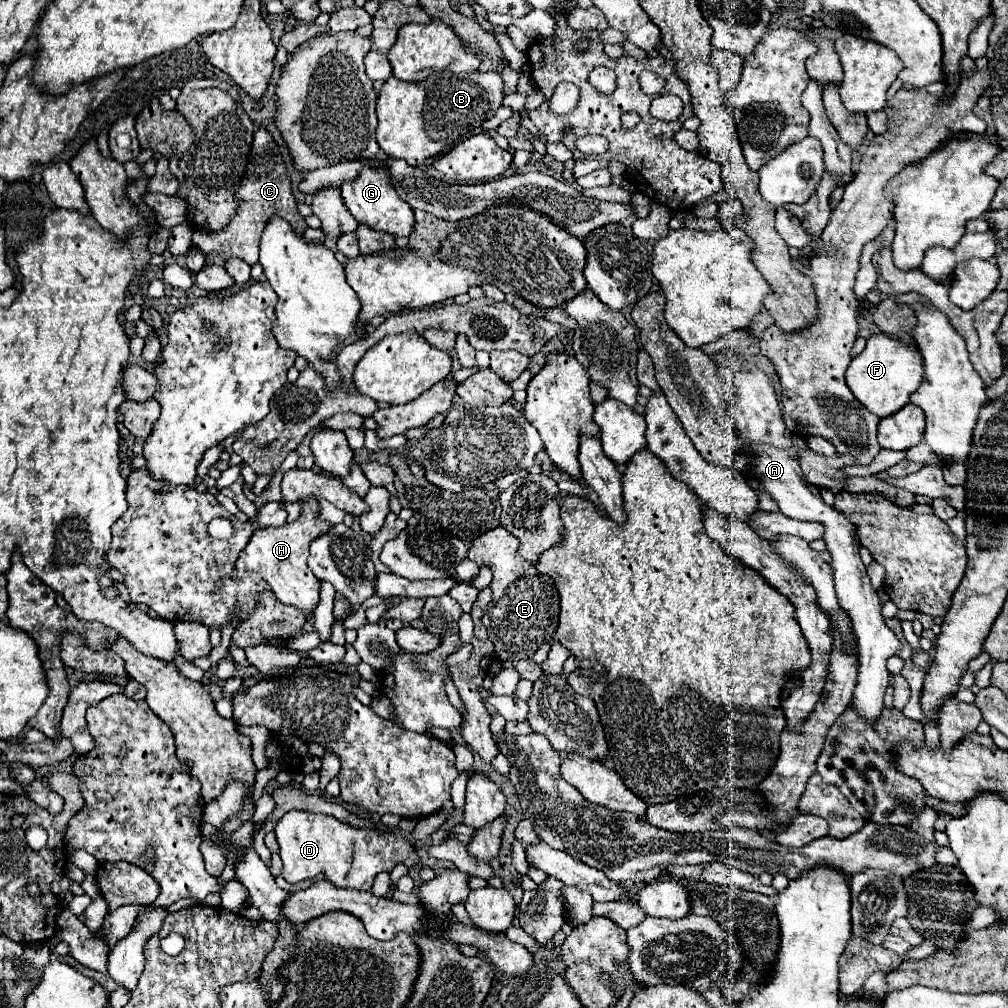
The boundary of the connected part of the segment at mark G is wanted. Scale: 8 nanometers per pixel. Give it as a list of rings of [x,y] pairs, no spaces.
[[[378,156],[376,160],[372,160],[376,166],[364,166],[358,176],[350,182],[342,184],[342,198],[346,208],[352,212],[352,216],[358,222],[366,222],[370,228],[374,230],[382,230],[388,232],[392,236],[408,236],[414,228],[414,212],[410,208],[410,204],[406,204],[394,190],[392,182],[390,182],[390,172],[388,172],[388,158],[386,156]]]

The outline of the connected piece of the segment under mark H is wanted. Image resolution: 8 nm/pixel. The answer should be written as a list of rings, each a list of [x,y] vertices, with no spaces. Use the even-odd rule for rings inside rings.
[[[306,498],[300,504],[302,504],[302,512],[300,512],[298,520],[288,522],[280,528],[266,526],[266,528],[256,530],[252,534],[250,542],[240,552],[240,556],[236,560],[236,568],[238,570],[256,570],[270,584],[274,596],[280,602],[292,604],[304,612],[312,612],[320,598],[318,596],[320,582],[308,568],[308,546],[310,546],[310,540],[328,532],[330,526],[326,522],[316,520],[316,510],[318,510],[316,498]]]

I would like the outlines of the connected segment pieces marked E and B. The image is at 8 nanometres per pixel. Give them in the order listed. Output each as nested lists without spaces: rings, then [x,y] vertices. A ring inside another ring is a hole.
[[[494,528],[482,536],[478,536],[472,542],[472,548],[468,550],[468,558],[474,560],[476,564],[488,564],[494,572],[492,576],[492,602],[486,608],[484,614],[484,626],[488,630],[488,638],[494,642],[496,646],[496,656],[506,662],[506,660],[528,660],[542,642],[550,640],[552,634],[558,628],[558,614],[560,614],[560,596],[558,590],[554,588],[554,582],[550,580],[550,576],[542,576],[534,564],[530,564],[528,560],[522,560],[522,556],[518,556],[518,540],[506,530],[506,528]]]
[[[474,70],[470,74],[432,72],[424,82],[404,82],[388,78],[378,94],[378,128],[380,148],[390,158],[402,158],[410,166],[458,146],[462,140],[484,132],[482,122],[490,120],[502,106],[504,80],[498,72]]]

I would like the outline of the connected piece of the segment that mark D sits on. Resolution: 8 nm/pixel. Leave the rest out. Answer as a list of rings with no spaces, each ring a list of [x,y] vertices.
[[[290,810],[278,820],[274,832],[280,844],[280,858],[284,862],[282,878],[292,884],[316,878],[324,872],[336,886],[370,890],[378,872],[390,872],[398,862],[404,862],[408,868],[418,862],[418,854],[400,832],[382,828],[352,828],[348,822],[340,822],[328,814]]]

